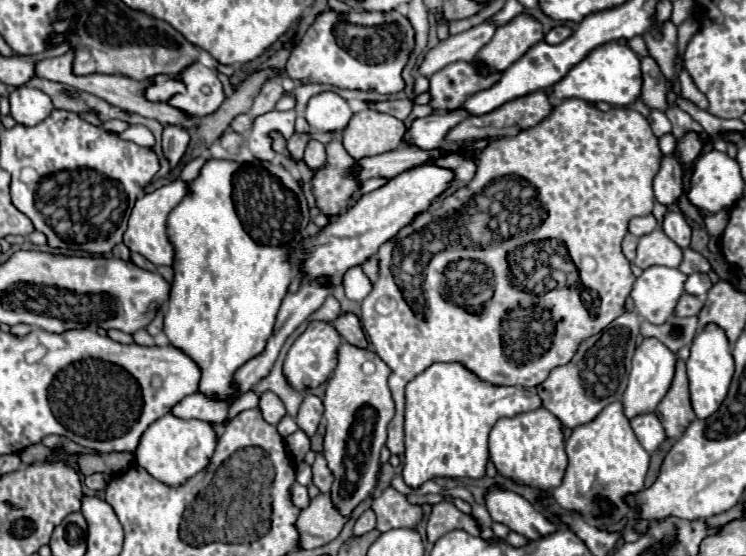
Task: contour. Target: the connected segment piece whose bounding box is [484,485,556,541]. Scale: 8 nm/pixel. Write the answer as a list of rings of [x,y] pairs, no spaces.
[[[492,485],[486,495],[486,509],[490,517],[498,523],[504,523],[512,531],[524,535],[526,539],[538,539],[556,531],[556,525],[548,521],[532,503],[520,497],[514,491],[508,491],[502,485]]]

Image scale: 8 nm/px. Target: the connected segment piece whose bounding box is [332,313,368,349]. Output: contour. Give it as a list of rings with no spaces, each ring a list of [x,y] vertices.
[[[344,313],[344,315],[340,315],[332,325],[334,325],[336,331],[342,335],[342,339],[348,341],[350,345],[356,345],[356,347],[360,347],[360,349],[366,349],[366,347],[368,347],[366,335],[364,335],[364,331],[362,331],[360,321],[358,321],[356,315]]]

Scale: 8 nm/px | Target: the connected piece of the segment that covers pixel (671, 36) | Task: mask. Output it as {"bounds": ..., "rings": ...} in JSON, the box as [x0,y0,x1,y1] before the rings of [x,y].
{"bounds":[644,20,677,81],"rings":[[[671,20],[662,23],[662,39],[654,39],[650,33],[644,33],[648,52],[656,59],[658,67],[662,69],[664,77],[674,81],[676,79],[675,63],[677,58],[677,26]]]}

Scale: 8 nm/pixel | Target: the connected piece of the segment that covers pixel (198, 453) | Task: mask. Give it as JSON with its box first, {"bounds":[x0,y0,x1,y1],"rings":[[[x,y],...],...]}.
{"bounds":[134,415,216,487],"rings":[[[164,415],[162,419],[156,419],[142,435],[138,449],[134,451],[136,463],[144,467],[154,479],[178,487],[198,471],[202,471],[216,449],[216,431],[212,423],[198,421],[198,419],[178,419],[174,415]]]}

